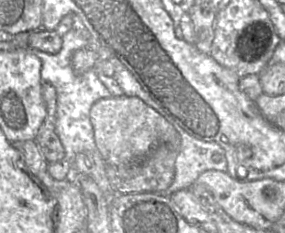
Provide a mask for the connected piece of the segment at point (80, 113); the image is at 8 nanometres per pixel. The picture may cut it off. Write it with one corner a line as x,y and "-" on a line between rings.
62,37
62,41
61,50
57,54
48,54
37,49
30,49
30,51
39,57
42,62
42,81
51,84
56,90
55,131
65,150
64,159
71,162
71,170
73,173
76,173
73,162
75,156
84,151
98,150
90,120
91,107
98,100
110,97
111,93
100,81
94,68
82,74
76,74
74,72
71,65
72,55
77,50
77,48
74,48
74,40
68,40
67,37

